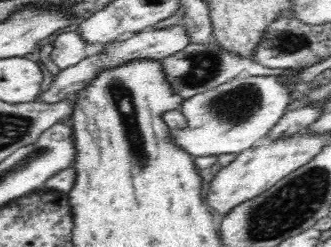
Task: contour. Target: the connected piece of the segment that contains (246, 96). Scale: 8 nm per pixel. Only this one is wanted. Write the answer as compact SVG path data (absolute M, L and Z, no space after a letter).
M305 66L291 67L287 70L287 74L275 74L275 76L237 76L227 80L221 86L216 86L207 92L195 94L195 96L186 99L180 111L189 120L189 126L183 130L171 130L175 141L194 157L219 154L237 155L255 147L267 140L270 131L287 112L287 108L291 106L291 102L293 102L293 88L291 86L299 84L295 74L299 74L301 70L305 70Z

